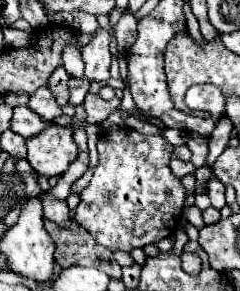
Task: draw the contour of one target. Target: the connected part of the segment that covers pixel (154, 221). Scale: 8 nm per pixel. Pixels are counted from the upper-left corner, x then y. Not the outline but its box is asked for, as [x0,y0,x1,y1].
[74,128,186,252]

